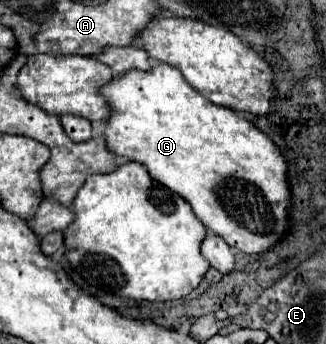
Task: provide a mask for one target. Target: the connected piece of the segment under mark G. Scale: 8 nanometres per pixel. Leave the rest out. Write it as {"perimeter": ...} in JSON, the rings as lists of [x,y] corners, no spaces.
{"perimeter":[[[154,63],[148,71],[130,69],[100,87],[100,95],[110,107],[104,139],[114,155],[142,163],[154,181],[186,199],[202,225],[220,235],[230,247],[258,255],[278,243],[288,227],[290,191],[286,185],[286,161],[278,147],[248,119],[234,109],[204,99],[168,63]]]}

